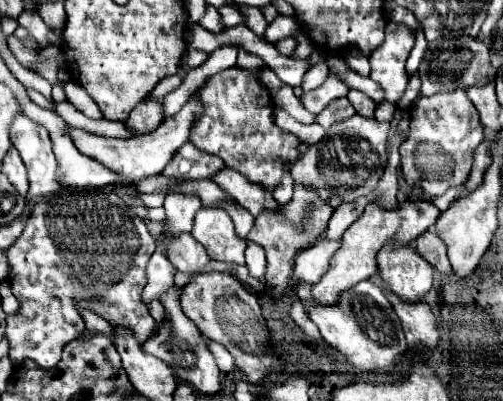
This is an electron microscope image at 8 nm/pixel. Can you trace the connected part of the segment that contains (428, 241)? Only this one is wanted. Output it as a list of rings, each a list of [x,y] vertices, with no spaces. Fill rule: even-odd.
[[[429,231],[429,233],[423,233],[421,237],[417,237],[415,241],[415,247],[417,247],[417,253],[421,257],[425,257],[425,261],[429,261],[437,271],[441,273],[451,273],[451,265],[449,265],[449,259],[447,259],[447,245],[443,243],[443,239]]]

